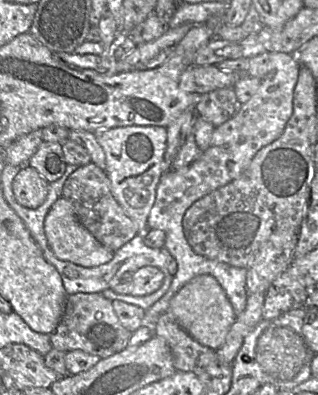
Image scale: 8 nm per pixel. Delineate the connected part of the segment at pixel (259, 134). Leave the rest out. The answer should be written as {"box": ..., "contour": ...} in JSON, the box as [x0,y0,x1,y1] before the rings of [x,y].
{"box":[142,53,301,331],"contour":[[[271,53],[270,71],[261,80],[257,92],[247,102],[241,104],[231,119],[215,128],[204,153],[190,165],[179,170],[166,171],[162,175],[147,224],[150,229],[162,230],[165,233],[164,249],[175,259],[177,271],[167,292],[146,310],[142,321],[144,327],[149,327],[153,331],[159,316],[167,311],[177,291],[201,275],[211,275],[218,281],[237,317],[245,311],[248,297],[246,270],[196,254],[186,239],[182,220],[193,203],[238,178],[260,149],[281,136],[293,113],[294,89],[301,66],[295,54]]]}

